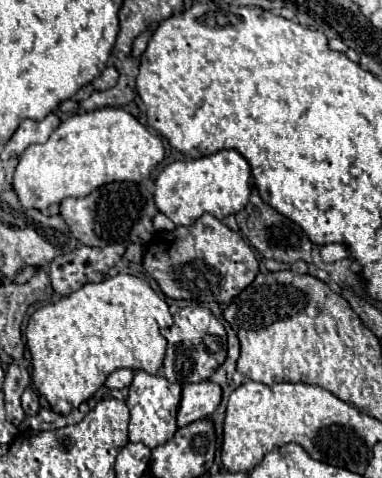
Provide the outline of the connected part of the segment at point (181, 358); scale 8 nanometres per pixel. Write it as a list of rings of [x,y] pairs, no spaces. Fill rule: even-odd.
[[[188,305],[180,313],[176,313],[174,325],[162,329],[162,335],[168,341],[168,351],[164,359],[164,377],[172,383],[186,385],[210,379],[210,375],[226,359],[226,329],[212,315],[212,311],[202,305]]]

